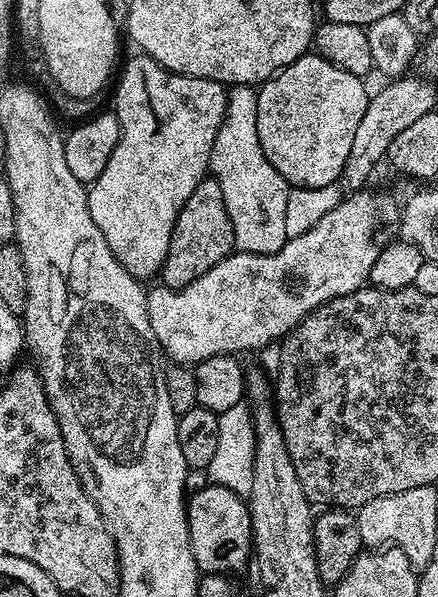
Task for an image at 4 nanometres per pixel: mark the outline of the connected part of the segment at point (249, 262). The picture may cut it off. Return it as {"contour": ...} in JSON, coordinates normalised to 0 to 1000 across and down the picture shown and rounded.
{"contour":[[[842,320],[790,327],[710,385],[660,397],[628,425],[534,420],[427,479],[342,481],[331,504],[358,581],[404,613],[447,613],[484,596],[578,590],[621,570],[648,570],[694,529],[756,499],[836,481],[847,446],[872,417],[861,409],[861,380],[888,348],[874,330]]]}

